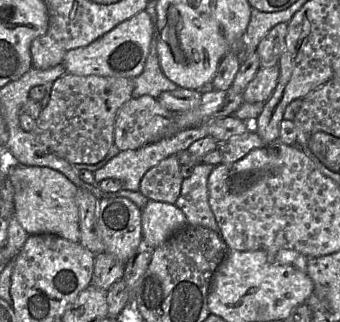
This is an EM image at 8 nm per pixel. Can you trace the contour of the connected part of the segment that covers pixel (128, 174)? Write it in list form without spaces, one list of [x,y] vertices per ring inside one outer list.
[[[204,126],[184,128],[142,148],[120,151],[104,166],[93,172],[95,181],[99,183],[104,179],[113,178],[119,180],[125,190],[140,191],[141,179],[150,168],[168,156],[187,150],[193,142],[207,136]]]

